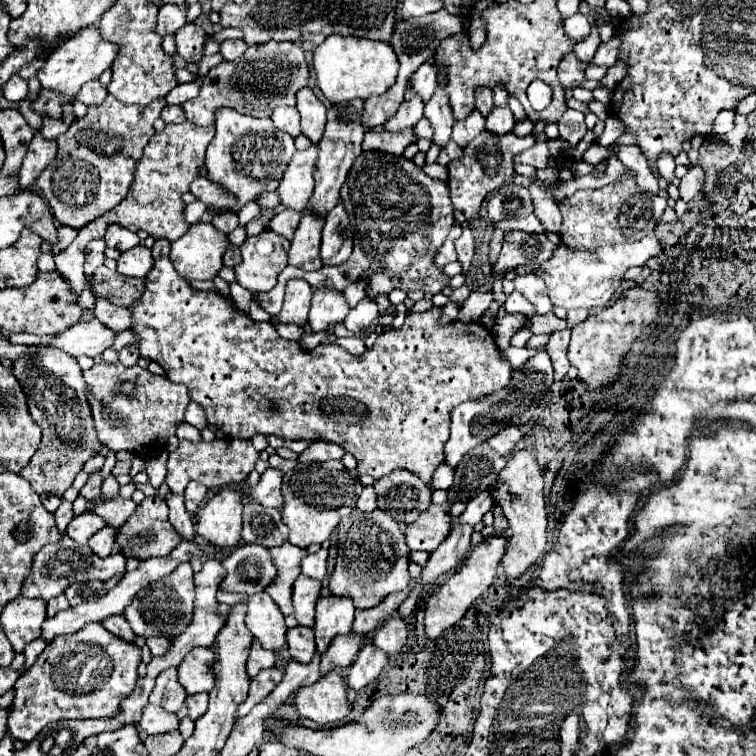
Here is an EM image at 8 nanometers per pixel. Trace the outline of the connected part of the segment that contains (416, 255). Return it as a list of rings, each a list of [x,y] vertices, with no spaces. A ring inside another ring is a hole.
[[[364,151],[348,171],[342,185],[342,201],[348,209],[348,217],[354,225],[354,249],[350,261],[336,267],[322,267],[312,273],[304,273],[296,267],[286,267],[278,275],[278,285],[268,293],[256,293],[256,303],[272,317],[280,313],[288,279],[306,279],[314,289],[330,285],[344,291],[360,273],[372,273],[372,285],[368,297],[388,295],[392,289],[424,289],[424,293],[436,295],[448,285],[448,277],[434,265],[434,255],[454,225],[454,209],[448,193],[448,185],[430,179],[418,165],[404,155],[388,155],[380,151]]]

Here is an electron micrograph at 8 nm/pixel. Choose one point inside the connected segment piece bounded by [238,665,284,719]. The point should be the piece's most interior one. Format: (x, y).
(265, 681)

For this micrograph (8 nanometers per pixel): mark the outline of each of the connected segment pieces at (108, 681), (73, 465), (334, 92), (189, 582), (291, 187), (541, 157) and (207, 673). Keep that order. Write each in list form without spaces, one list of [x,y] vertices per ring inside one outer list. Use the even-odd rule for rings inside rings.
[[[88,623],[84,629],[68,635],[68,641],[48,643],[46,649],[38,655],[36,663],[18,677],[14,689],[16,697],[12,703],[12,713],[8,719],[10,735],[24,743],[30,743],[46,725],[56,723],[60,719],[98,719],[98,717],[116,717],[120,715],[122,701],[134,691],[138,679],[138,665],[142,661],[140,647],[128,643],[110,631],[106,631],[100,623]]]
[[[36,345],[34,355],[24,355],[12,361],[12,373],[26,393],[32,419],[42,427],[42,443],[20,475],[30,481],[36,493],[62,497],[74,477],[82,471],[84,463],[100,453],[96,451],[96,429],[84,397],[82,369],[68,353],[50,345]]]
[[[332,35],[328,41],[324,41],[324,45],[314,49],[314,69],[318,87],[330,99],[330,103],[336,105],[348,99],[368,99],[372,95],[386,93],[396,81],[398,59],[390,43]]]
[[[190,563],[180,565],[174,573],[164,577],[162,581],[152,583],[150,589],[142,589],[132,597],[124,615],[136,635],[142,637],[166,637],[174,639],[176,635],[184,633],[184,629],[192,623],[194,615],[194,573]]]
[[[312,145],[306,151],[296,151],[284,173],[278,193],[286,209],[304,211],[308,205],[308,197],[312,195],[312,189],[314,189],[314,169],[318,159],[316,147],[318,145]]]
[[[540,141],[534,147],[522,151],[520,155],[516,155],[514,163],[528,163],[528,165],[532,165],[536,169],[544,169],[544,167],[548,167],[548,159],[550,157],[552,155],[550,155],[550,149],[548,149],[546,141]]]
[[[208,647],[192,649],[192,653],[184,657],[184,661],[178,667],[178,673],[180,673],[180,683],[190,695],[200,691],[208,693],[212,689],[214,685],[212,665],[214,665],[214,651]]]

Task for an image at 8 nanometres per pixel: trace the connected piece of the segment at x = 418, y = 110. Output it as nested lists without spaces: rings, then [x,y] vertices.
[[[408,81],[408,85],[406,85],[406,91],[410,91],[410,93],[408,93],[408,97],[402,101],[402,105],[400,105],[400,109],[394,113],[394,117],[386,121],[386,125],[384,125],[386,131],[396,133],[396,131],[400,131],[400,129],[414,127],[414,125],[422,119],[422,115],[424,115],[424,101],[422,101],[422,97],[420,97],[418,93],[412,93],[414,89],[412,89],[410,81]]]

